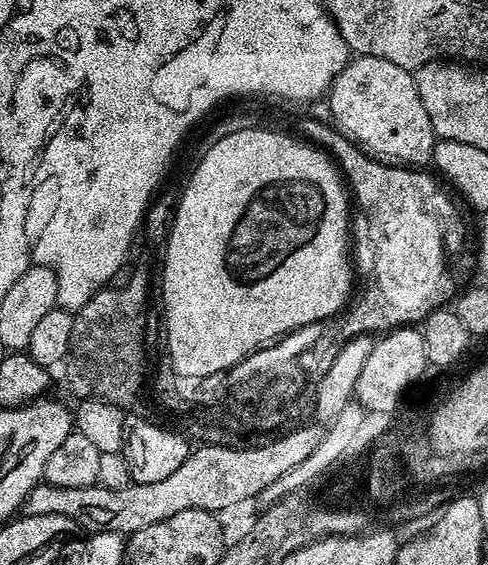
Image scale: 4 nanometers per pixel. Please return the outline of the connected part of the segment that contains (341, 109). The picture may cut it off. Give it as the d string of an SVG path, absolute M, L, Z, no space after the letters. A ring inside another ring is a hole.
M358 55L347 61L336 75L328 90L329 97L333 124L367 153L403 167L422 167L433 158L436 138L432 119L428 119L428 111L424 111L424 103L420 103L420 91L416 91L411 70L396 67L396 63L388 63L388 59Z

